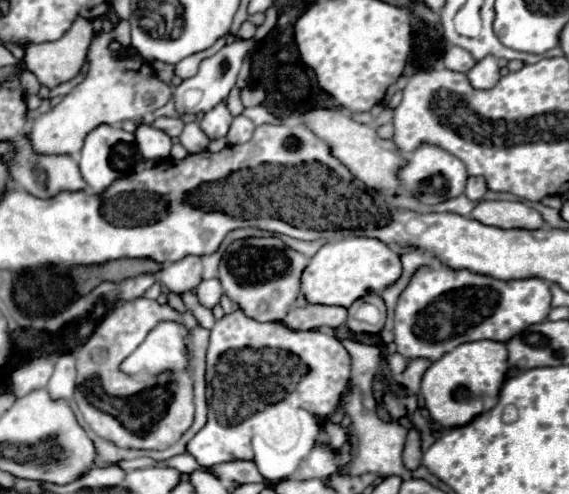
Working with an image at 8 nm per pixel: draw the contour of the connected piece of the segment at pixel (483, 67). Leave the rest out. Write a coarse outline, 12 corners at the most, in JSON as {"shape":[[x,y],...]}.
{"shape":[[495,57],[477,61],[467,73],[475,89],[491,89],[501,73]]}

